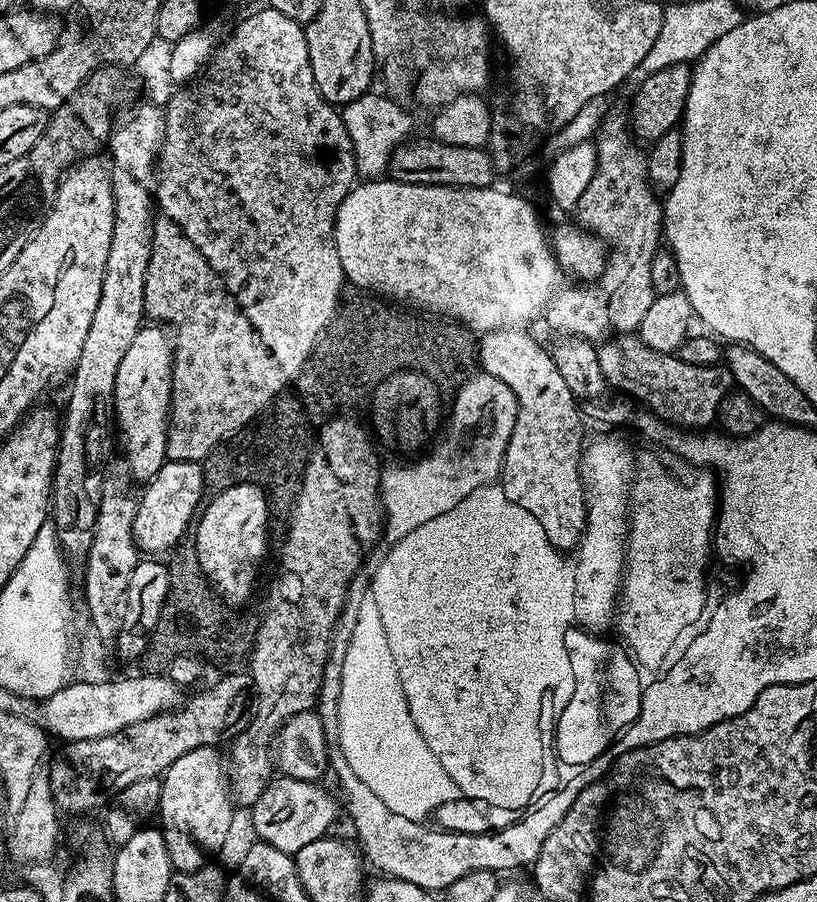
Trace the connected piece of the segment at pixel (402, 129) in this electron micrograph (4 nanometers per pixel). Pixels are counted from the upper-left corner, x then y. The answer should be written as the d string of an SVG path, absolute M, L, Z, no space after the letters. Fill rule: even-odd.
M367 92L359 96L354 102L345 105L341 113L355 150L357 173L368 180L383 175L391 163L393 153L413 135L412 118L401 109L403 107L387 95L374 93Z

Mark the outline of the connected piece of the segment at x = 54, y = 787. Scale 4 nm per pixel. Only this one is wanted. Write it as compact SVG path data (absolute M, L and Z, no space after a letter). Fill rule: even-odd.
M224 674L219 678L221 680L213 688L208 688L205 692L200 692L197 696L190 697L189 700L187 697L183 703L167 712L159 712L157 716L151 716L142 722L134 722L120 732L103 736L97 740L71 741L65 747L68 748L64 752L65 761L60 760L53 768L50 768L50 795L55 807L61 813L88 812L91 808L96 808L100 804L100 792L96 788L88 788L91 784L101 784L104 788L112 788L111 790L130 788L134 782L163 777L164 771L174 762L178 762L178 758L182 758L182 754L190 754L190 750L220 746L223 740L225 742L235 740L238 733L245 732L248 728L250 719L250 680L244 674ZM67 763L72 767L72 772L76 775L77 782L84 788L68 788Z

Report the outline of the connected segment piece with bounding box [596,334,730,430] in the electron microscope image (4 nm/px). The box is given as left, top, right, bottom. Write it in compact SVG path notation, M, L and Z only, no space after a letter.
M636 334L613 335L597 347L596 353L609 389L625 392L625 397L646 406L659 420L685 430L707 429L707 424L717 419L719 406L730 391L730 376L723 367L694 366L682 362L679 355L655 352Z

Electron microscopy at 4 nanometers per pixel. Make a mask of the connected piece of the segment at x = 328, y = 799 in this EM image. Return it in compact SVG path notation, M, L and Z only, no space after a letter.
M286 775L275 777L255 804L254 822L261 841L294 856L298 850L327 835L340 812L339 803L322 787L311 780L290 778Z

